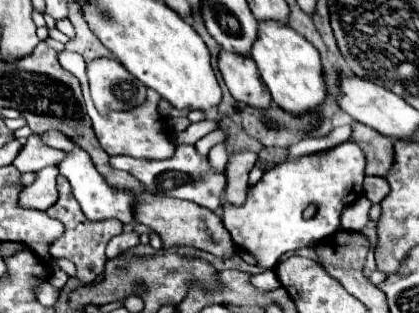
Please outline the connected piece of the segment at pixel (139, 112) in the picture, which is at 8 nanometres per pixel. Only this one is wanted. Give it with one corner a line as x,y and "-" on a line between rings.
64,51
58,55
58,61
64,69
68,69
72,75
78,77
80,85
82,85
82,93
84,93
84,101
86,101
86,111
88,117
92,119
92,129
96,133
96,139
100,143
100,147
110,155
130,155
136,159
168,159
172,157
176,145
170,139
170,133
166,129
166,121
160,117
158,113
158,103
162,97
158,97
158,93
154,93
154,89
146,91
146,101
134,109
128,111
110,111
106,115
100,115
90,99
90,91
88,91
88,79
86,79
86,63
80,55

